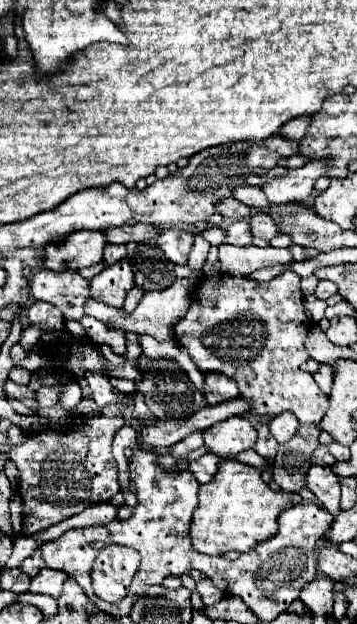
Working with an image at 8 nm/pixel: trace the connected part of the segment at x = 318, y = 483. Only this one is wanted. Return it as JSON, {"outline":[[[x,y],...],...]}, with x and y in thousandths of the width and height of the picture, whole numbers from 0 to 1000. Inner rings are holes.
{"outline":[[[866,748],[866,784],[888,793],[899,806],[910,806],[910,816],[922,809],[950,809],[950,771],[938,768],[938,761],[927,761],[922,748]]]}

